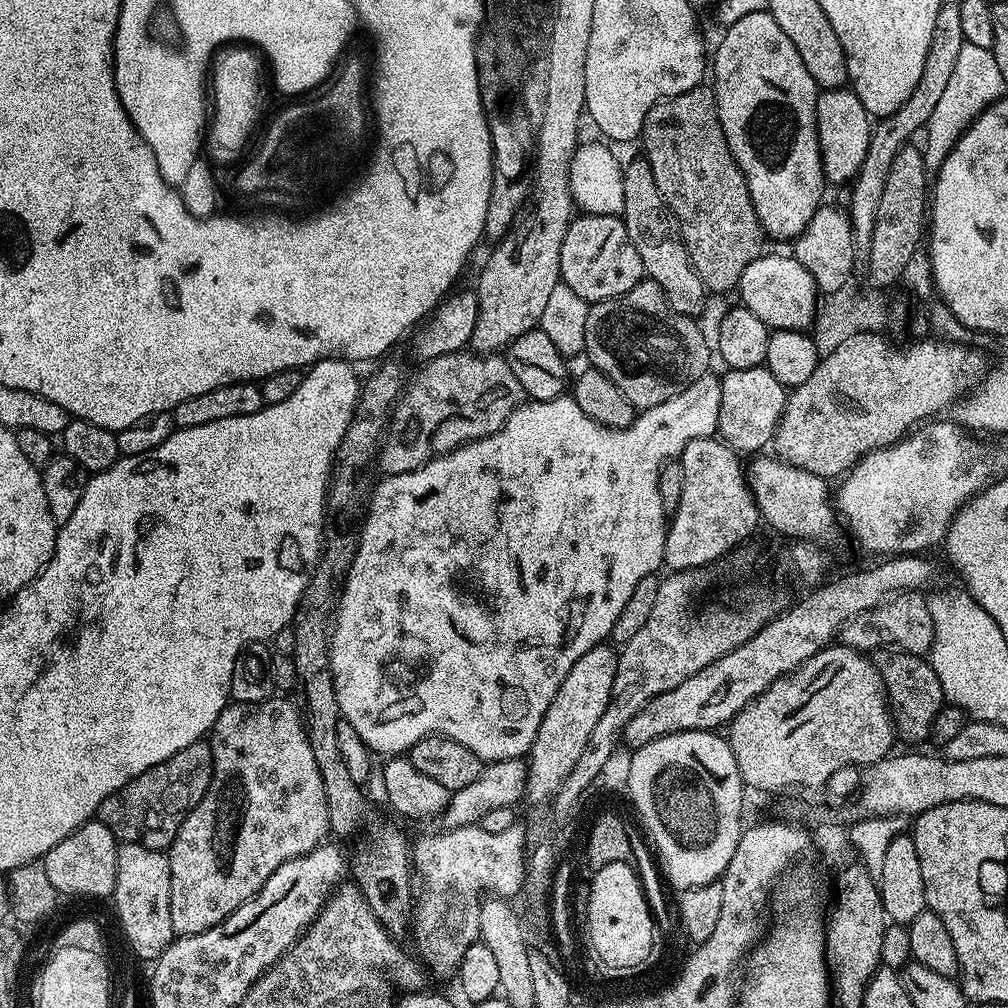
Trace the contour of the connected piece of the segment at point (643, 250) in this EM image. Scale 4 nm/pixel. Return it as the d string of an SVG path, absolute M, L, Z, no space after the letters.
M639 159L632 160L629 164L627 161L623 165L622 219L626 226L626 234L630 234L630 242L634 242L634 250L638 250L638 258L642 258L645 277L659 286L669 306L683 316L699 317L699 312L704 308L704 296L706 297L704 283L694 270L675 216L666 206L662 194L658 194L658 185L654 182L654 174L650 170L647 159Z

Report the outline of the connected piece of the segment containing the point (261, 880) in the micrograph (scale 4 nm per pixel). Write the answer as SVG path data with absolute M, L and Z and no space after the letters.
M252 651L241 652L234 662L230 696L235 702L229 702L218 714L210 733L210 786L166 850L170 862L170 922L176 936L202 934L202 930L218 926L238 906L254 898L278 866L314 850L330 836L326 790L322 790L322 774L318 774L314 750L310 750L304 733L300 709L288 698L264 700L274 692L269 657Z

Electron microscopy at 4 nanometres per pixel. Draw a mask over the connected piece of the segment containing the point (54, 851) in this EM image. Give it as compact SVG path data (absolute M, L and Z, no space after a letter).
M93 818L80 828L74 829L58 846L54 846L42 858L46 875L56 887L57 893L64 896L108 896L116 890L116 867L118 854L116 835L98 818Z

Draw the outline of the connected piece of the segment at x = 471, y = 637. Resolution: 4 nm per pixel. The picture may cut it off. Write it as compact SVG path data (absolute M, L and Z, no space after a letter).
M706 374L698 378L686 390L674 394L674 398L666 398L653 408L643 409L637 415L636 421L625 428L607 428L582 414L582 409L578 407L578 402L572 400L571 395L565 394L554 398L553 400L532 400L525 402L520 407L515 408L510 414L510 418L501 426L499 432L492 436L487 436L481 440L472 440L469 444L463 444L461 448L455 448L453 452L448 452L445 456L436 456L430 462L426 462L418 470L410 470L406 474L394 474L393 476L384 476L375 481L374 487L366 500L366 511L363 521L360 525L360 541L354 554L354 562L350 566L348 576L344 579L344 587L340 590L340 599L337 603L334 613L334 623L330 629L330 643L328 645L328 657L330 658L330 670L334 678L334 694L338 698L338 706L343 719L358 730L362 742L373 753L388 752L384 754L404 754L412 749L415 744L427 736L448 736L452 740L462 742L466 750L474 750L482 762L491 762L493 760L514 760L523 757L531 748L534 738L538 734L538 726L542 726L542 718L554 702L554 694L558 694L558 686L562 686L562 678L570 674L570 666L586 654L586 650L595 648L596 645L605 643L612 635L614 622L618 622L618 614L622 614L622 606L630 602L630 594L634 594L634 586L642 578L659 573L664 562L664 533L666 531L666 513L662 506L662 494L658 490L660 481L660 469L668 463L669 460L679 457L684 451L684 447L698 438L707 436L715 437L718 432L718 410L722 400L722 386L720 385L720 376Z

